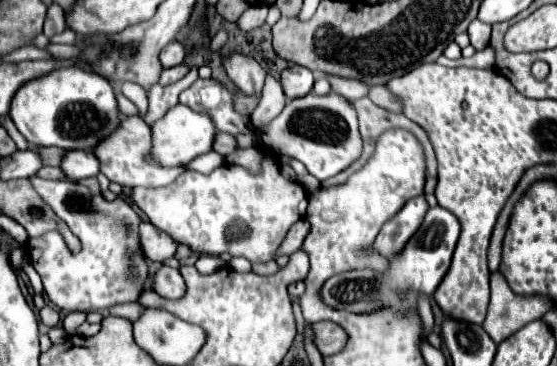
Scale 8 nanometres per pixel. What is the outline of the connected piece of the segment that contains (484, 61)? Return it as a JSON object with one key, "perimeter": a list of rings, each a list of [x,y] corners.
{"perimeter":[[[487,47],[485,51],[479,51],[479,53],[475,53],[475,55],[473,55],[473,57],[469,57],[469,59],[461,57],[461,59],[457,59],[457,61],[451,61],[451,59],[441,57],[441,59],[439,59],[439,63],[443,63],[443,65],[451,65],[451,67],[465,65],[465,67],[481,67],[481,69],[491,69],[491,67],[493,67],[493,49],[491,49],[491,47]]]}

